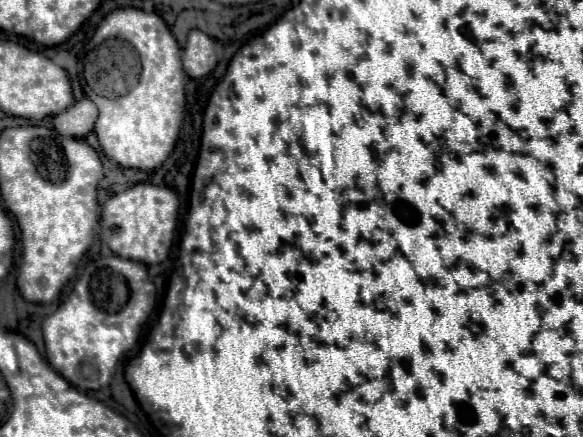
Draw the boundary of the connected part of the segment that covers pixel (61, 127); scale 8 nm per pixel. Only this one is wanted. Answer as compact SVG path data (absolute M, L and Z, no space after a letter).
M82 98L80 102L64 110L60 116L54 116L54 128L62 136L84 138L94 128L96 116L98 116L98 110L92 104L92 100Z

